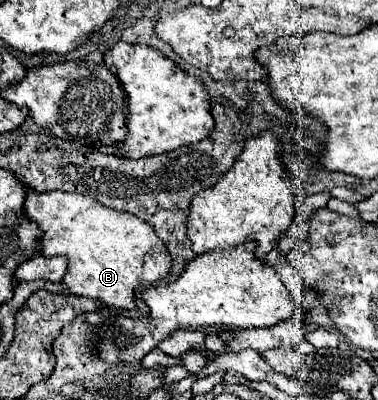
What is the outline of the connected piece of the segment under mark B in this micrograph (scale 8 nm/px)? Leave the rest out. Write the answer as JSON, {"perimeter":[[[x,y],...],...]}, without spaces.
{"perimeter":[[[29,190],[27,200],[25,200],[25,212],[45,232],[39,244],[43,256],[67,256],[69,258],[69,268],[67,268],[63,282],[67,290],[75,296],[93,298],[105,306],[131,310],[135,308],[135,288],[137,286],[155,284],[171,272],[171,254],[167,252],[167,246],[155,234],[155,230],[147,222],[137,218],[135,214],[115,212],[83,194],[71,194],[71,192],[59,192],[59,190],[55,192]]]}

